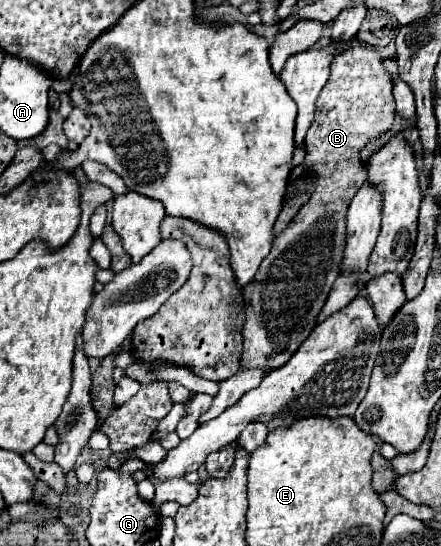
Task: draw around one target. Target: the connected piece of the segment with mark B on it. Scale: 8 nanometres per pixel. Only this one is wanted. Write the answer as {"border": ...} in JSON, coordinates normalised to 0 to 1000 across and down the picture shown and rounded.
{"border":[[[800,86],[787,97],[769,101],[760,112],[760,126],[719,178],[714,218],[696,240],[696,284],[692,295],[723,295],[714,302],[719,342],[705,364],[683,379],[683,386],[664,397],[664,405],[624,434],[615,463],[592,482],[578,511],[551,526],[556,544],[556,595],[551,595],[551,647],[546,668],[551,676],[633,676],[664,654],[705,603],[719,595],[719,573],[728,573],[728,559],[737,559],[737,544],[746,540],[760,511],[773,500],[773,478],[782,460],[782,390],[791,383],[791,368],[805,361],[810,346],[828,332],[828,299],[819,291],[819,277],[837,258],[850,258],[868,244],[891,233],[896,218],[896,185],[891,185],[891,145],[868,123],[864,97],[837,86]]]}

